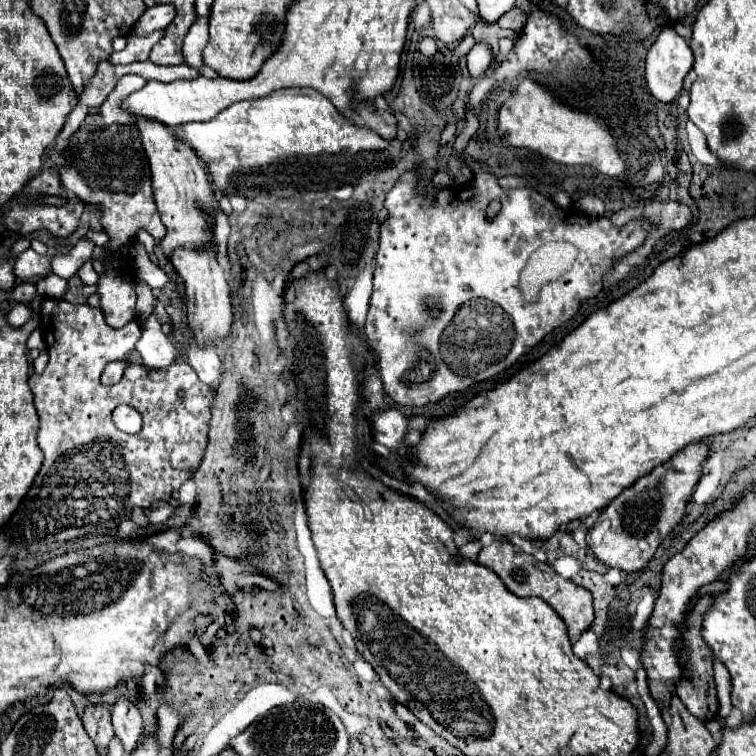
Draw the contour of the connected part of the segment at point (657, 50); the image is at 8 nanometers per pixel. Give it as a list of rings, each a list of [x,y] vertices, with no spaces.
[[[665,27],[647,53],[645,79],[651,95],[661,101],[673,101],[681,89],[683,79],[693,67],[693,51],[673,27]]]

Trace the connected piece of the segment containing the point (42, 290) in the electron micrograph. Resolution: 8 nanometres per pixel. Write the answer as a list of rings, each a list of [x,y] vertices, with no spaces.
[[[47,275],[47,277],[35,279],[33,285],[41,297],[51,297],[51,299],[59,299],[67,289],[67,281],[57,275]]]

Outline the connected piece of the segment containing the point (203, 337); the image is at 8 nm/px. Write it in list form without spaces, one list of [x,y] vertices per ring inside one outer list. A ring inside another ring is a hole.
[[[177,249],[171,257],[175,271],[185,281],[185,299],[187,299],[187,325],[193,329],[195,339],[199,345],[215,345],[217,341],[229,335],[229,327],[233,323],[231,313],[231,291],[225,279],[225,271],[217,263],[217,253],[211,249],[205,251],[191,251],[191,249]]]

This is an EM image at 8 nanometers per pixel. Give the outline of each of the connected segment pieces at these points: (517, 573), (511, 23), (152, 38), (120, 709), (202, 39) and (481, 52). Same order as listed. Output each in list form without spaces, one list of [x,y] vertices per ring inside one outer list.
[[[495,539],[491,545],[487,545],[487,547],[483,547],[479,551],[477,563],[487,567],[487,569],[493,569],[493,573],[499,575],[499,579],[505,583],[505,587],[511,593],[515,593],[519,597],[533,597],[533,595],[537,595],[545,603],[549,603],[557,611],[557,615],[565,621],[565,625],[569,629],[571,643],[575,643],[579,639],[579,635],[583,631],[587,631],[589,625],[593,623],[593,601],[591,601],[589,591],[585,591],[585,587],[581,587],[581,585],[577,585],[573,581],[563,579],[561,575],[557,575],[553,571],[551,565],[541,563],[533,555],[523,553],[513,543],[503,541],[503,539]]]
[[[515,7],[507,12],[497,22],[500,27],[524,27],[527,21],[527,14]]]
[[[153,31],[153,35],[147,35],[147,37],[129,37],[127,47],[119,53],[113,53],[109,61],[113,65],[125,65],[125,63],[133,63],[133,61],[147,61],[151,47],[157,41],[161,41],[161,37],[163,37],[163,31]]]
[[[121,699],[113,707],[111,723],[115,729],[115,737],[123,743],[125,753],[131,753],[133,749],[137,749],[141,733],[143,733],[143,721],[141,721],[139,709],[133,703]]]
[[[199,17],[191,25],[191,29],[189,29],[189,33],[187,33],[185,41],[183,41],[185,65],[189,65],[193,69],[199,69],[203,65],[201,53],[203,53],[205,45],[207,45],[207,17]]]
[[[475,43],[473,49],[467,53],[467,69],[471,77],[483,75],[491,67],[491,63],[493,63],[493,55],[489,43]]]

